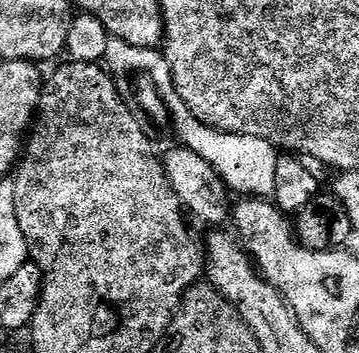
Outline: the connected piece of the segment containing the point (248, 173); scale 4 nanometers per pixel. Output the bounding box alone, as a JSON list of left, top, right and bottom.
[102,38,280,198]

